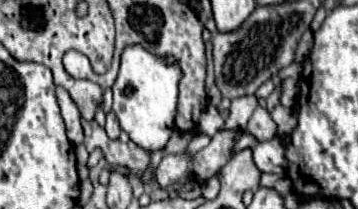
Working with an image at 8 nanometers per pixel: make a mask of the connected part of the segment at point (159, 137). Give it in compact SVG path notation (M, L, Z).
M140 43L124 47L120 57L120 71L112 85L114 113L120 127L130 135L130 141L134 141L146 153L162 151L176 129L174 119L180 79L182 71L178 63L168 63L166 57L152 55L146 47L140 47Z

